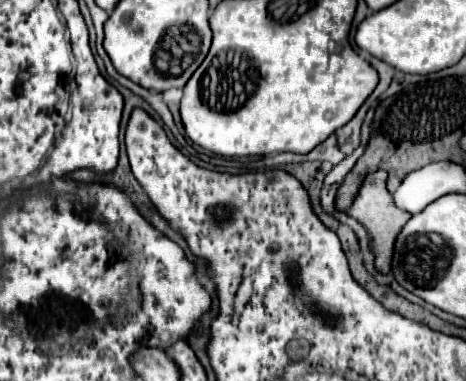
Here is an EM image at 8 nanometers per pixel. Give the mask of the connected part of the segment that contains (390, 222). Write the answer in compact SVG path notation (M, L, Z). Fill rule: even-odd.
M378 170L378 172L372 172L364 178L364 182L362 182L350 210L346 210L346 214L356 218L366 228L366 232L370 236L370 248L372 248L372 254L374 254L374 266L376 266L378 272L388 274L390 272L394 240L396 240L398 232L402 230L402 226L410 220L410 214L394 206L392 194L386 190L386 172Z

